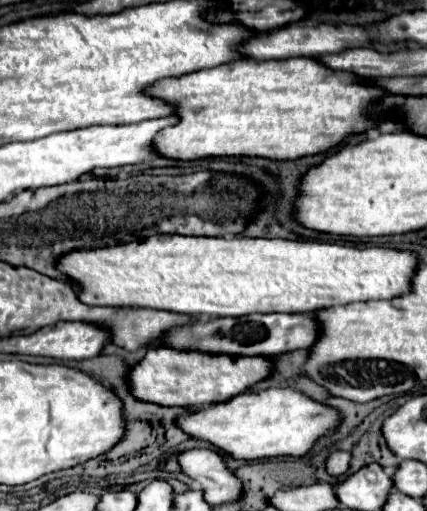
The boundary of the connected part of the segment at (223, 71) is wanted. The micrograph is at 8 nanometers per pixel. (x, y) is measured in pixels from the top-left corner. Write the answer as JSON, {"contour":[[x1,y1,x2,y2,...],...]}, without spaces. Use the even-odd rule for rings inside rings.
{"contour":[[308,57,278,61,238,59,212,69,194,71,190,75,160,79,144,91,156,99,166,101,176,111,174,115,178,117,178,123,174,127,162,129,152,141,152,149,156,149,160,157,178,161,196,161,206,157,264,157,286,161,316,155,342,143,348,135,378,127,380,121,368,119,368,115,364,115,364,107,368,107,372,99,380,99,380,95,384,95,382,89,366,87,362,79,354,77,352,73,332,71,316,59]]}

